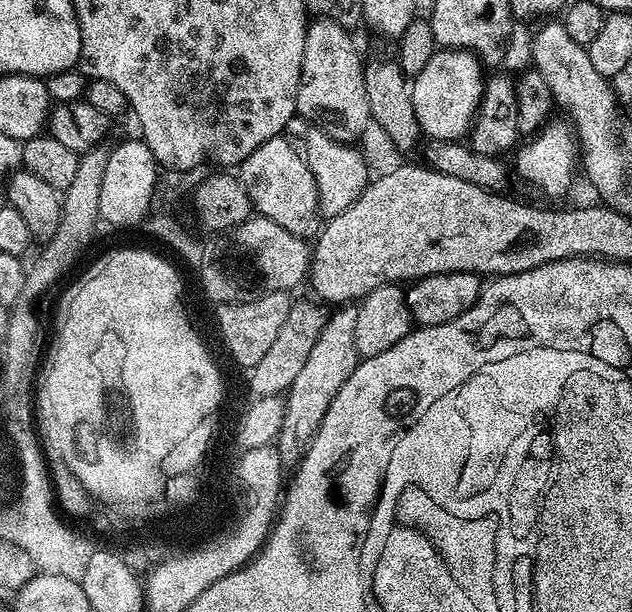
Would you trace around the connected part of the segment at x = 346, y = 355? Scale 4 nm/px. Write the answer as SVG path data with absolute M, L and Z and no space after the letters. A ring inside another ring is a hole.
M338 308L335 310L338 311L327 317L324 328L316 344L313 345L311 354L308 355L308 361L305 362L304 368L300 368L296 380L292 380L289 390L284 395L286 403L284 424L276 439L278 455L283 464L296 464L301 460L324 420L324 412L328 412L328 404L332 404L336 392L344 388L344 380L352 376L352 372L360 361L354 335L357 309Z

